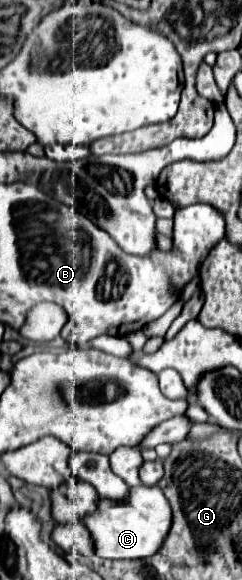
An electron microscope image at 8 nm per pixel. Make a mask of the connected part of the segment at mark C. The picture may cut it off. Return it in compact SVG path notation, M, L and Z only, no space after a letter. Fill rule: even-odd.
M137 486L131 488L131 494L125 502L99 500L99 510L93 516L87 516L85 526L89 528L95 550L101 558L109 560L139 560L149 558L159 552L159 546L171 530L171 504L163 496L159 486Z

